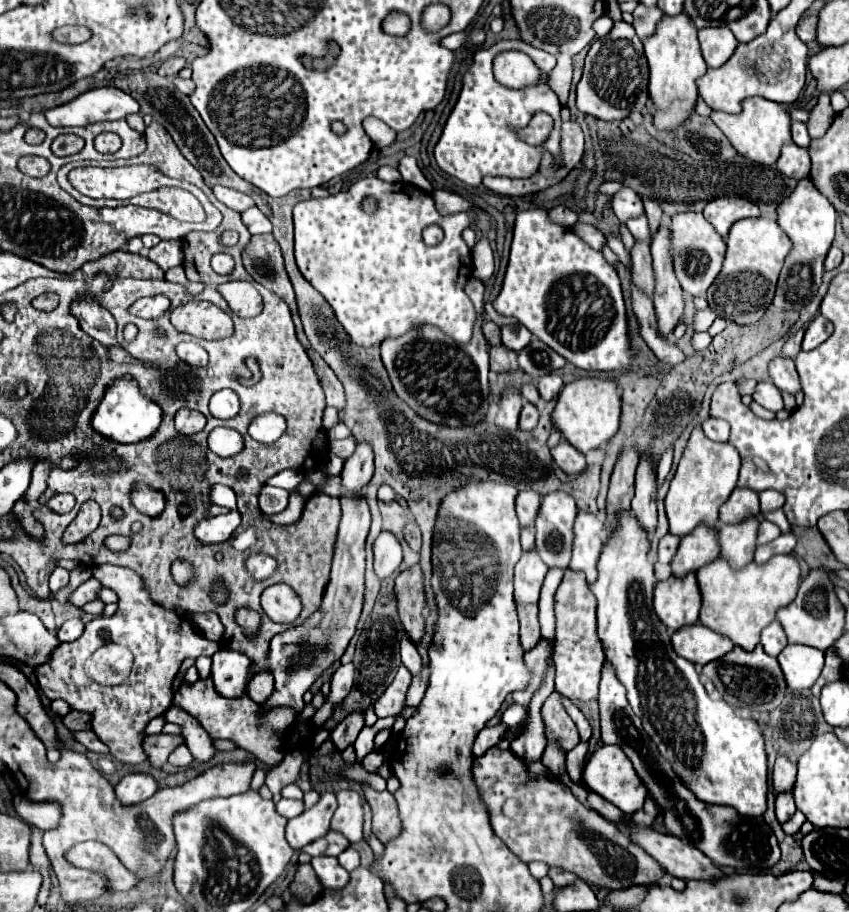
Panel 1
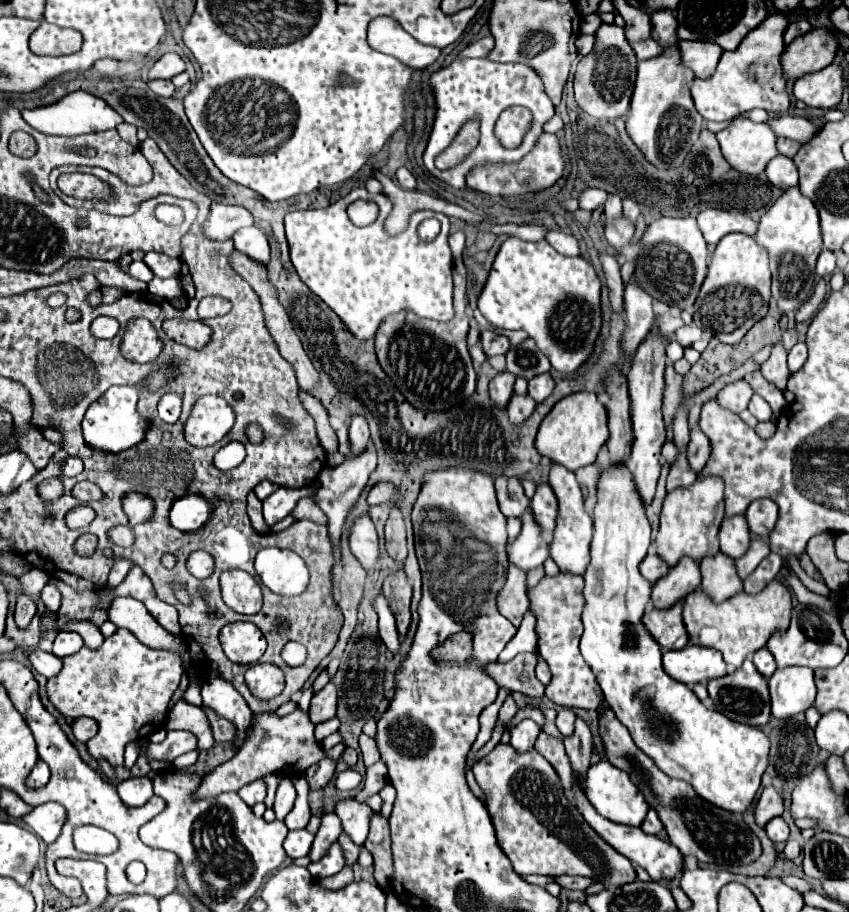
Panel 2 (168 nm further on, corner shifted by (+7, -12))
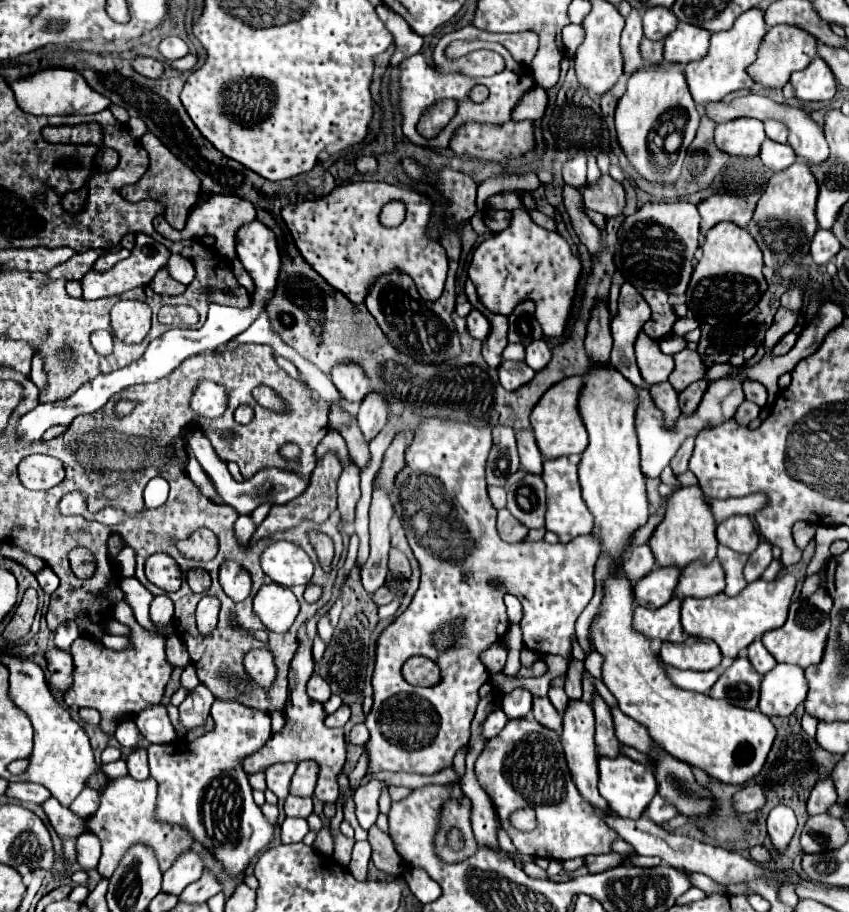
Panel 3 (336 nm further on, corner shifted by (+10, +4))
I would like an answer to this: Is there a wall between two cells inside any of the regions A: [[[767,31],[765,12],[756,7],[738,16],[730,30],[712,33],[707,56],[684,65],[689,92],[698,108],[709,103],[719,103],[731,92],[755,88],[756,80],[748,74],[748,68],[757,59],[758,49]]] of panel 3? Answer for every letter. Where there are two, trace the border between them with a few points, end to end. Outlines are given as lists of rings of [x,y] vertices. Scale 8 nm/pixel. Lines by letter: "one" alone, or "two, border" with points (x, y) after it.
A: one

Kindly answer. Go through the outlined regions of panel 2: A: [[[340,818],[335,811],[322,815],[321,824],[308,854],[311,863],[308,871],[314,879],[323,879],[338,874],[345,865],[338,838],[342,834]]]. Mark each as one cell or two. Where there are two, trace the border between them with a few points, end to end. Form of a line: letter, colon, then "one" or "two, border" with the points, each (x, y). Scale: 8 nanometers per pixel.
A: two, border (337, 841), (329, 847), (320, 859), (311, 862)

